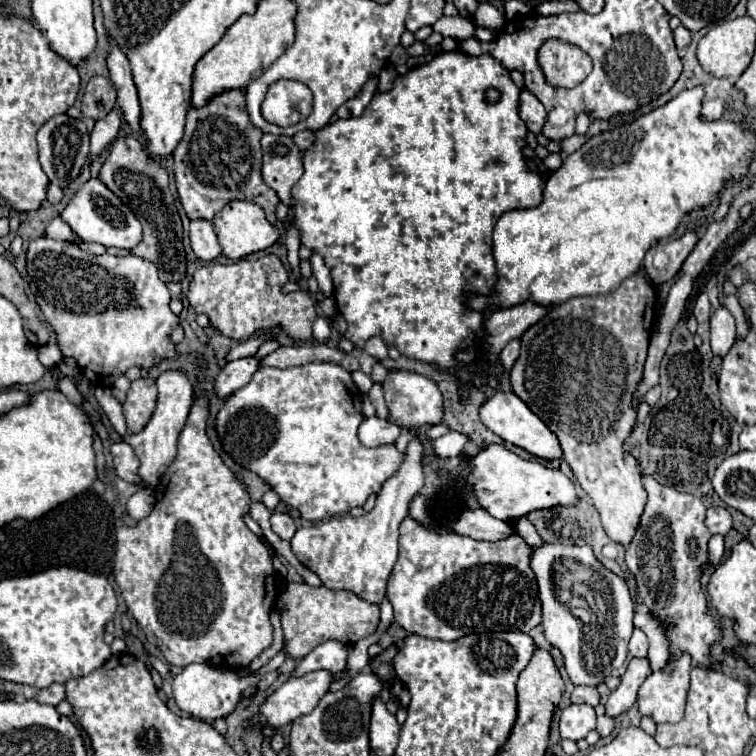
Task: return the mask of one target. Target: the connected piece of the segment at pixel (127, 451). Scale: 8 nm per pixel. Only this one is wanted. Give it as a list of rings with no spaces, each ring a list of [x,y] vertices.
[[[124,440],[114,442],[114,444],[110,446],[110,452],[112,452],[112,458],[114,458],[114,470],[116,470],[116,474],[118,474],[122,480],[128,480],[128,482],[132,482],[132,484],[142,486],[142,482],[140,482],[140,478],[138,478],[138,474],[136,474],[140,462],[138,462],[134,450],[130,448],[130,444],[126,444]]]

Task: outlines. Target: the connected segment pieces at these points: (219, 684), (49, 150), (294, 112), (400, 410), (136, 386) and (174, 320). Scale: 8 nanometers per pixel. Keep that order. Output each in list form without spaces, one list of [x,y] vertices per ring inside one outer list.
[[[190,664],[172,682],[172,692],[178,708],[192,718],[206,722],[214,722],[216,718],[226,718],[232,714],[242,696],[242,690],[242,680],[234,670],[216,668],[210,664]]]
[[[66,114],[50,118],[40,130],[38,130],[38,154],[40,164],[50,178],[52,184],[58,184],[60,188],[66,188],[72,180],[78,178],[84,162],[88,160],[90,152],[90,132],[82,120],[70,118]]]
[[[296,80],[274,82],[262,102],[262,116],[280,127],[294,125],[312,112],[312,92]]]
[[[396,370],[390,372],[382,384],[384,388],[384,400],[390,410],[388,422],[400,426],[400,428],[420,428],[426,424],[440,424],[444,416],[444,406],[442,406],[442,392],[438,390],[436,382],[428,380],[422,374],[410,372],[410,370]]]
[[[138,378],[130,384],[126,402],[122,404],[124,416],[126,416],[126,426],[128,426],[130,434],[140,432],[148,424],[148,420],[156,408],[156,398],[158,398],[158,392],[156,392],[154,380]]]
[[[36,238],[28,248],[28,282],[46,322],[56,332],[62,354],[74,356],[94,386],[112,386],[132,366],[152,368],[166,358],[176,358],[176,344],[170,340],[170,332],[179,325],[179,318],[170,310],[170,292],[150,260],[138,256],[94,256],[72,242]]]

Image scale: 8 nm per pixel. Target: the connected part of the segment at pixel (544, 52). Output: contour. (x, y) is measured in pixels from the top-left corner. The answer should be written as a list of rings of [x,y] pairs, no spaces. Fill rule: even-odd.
[[[548,40],[538,50],[538,62],[552,86],[574,88],[592,72],[592,60],[578,46]]]

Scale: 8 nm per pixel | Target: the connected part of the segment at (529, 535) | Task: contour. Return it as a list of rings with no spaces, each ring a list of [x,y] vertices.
[[[518,518],[518,520],[514,522],[514,526],[516,526],[518,534],[526,540],[528,546],[540,546],[540,544],[542,544],[542,538],[538,536],[538,532],[536,532],[536,528],[530,524],[530,520]]]

